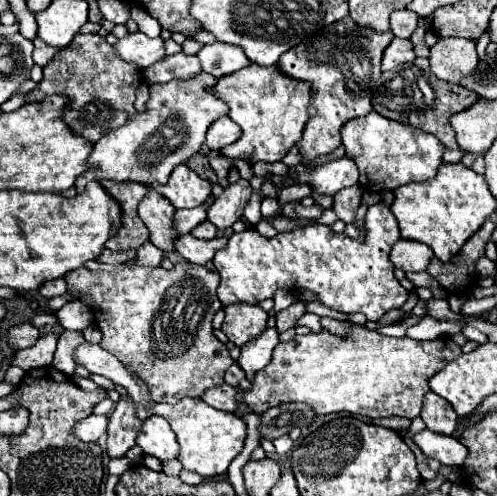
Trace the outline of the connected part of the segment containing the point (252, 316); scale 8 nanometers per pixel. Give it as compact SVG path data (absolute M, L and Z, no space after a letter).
M231 305L225 307L225 321L221 331L237 347L243 347L247 341L259 337L267 327L267 313L257 305Z

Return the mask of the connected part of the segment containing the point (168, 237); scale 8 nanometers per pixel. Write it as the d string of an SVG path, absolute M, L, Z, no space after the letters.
M149 187L145 201L139 205L139 217L149 229L149 241L165 253L175 251L173 243L179 237L177 231L173 229L173 213L175 213L173 205L169 205L165 197L161 197Z

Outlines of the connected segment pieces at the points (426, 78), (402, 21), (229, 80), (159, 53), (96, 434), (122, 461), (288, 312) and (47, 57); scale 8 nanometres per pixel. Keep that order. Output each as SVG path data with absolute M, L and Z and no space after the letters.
M417 57L411 63L399 65L393 71L381 73L377 81L377 89L373 89L373 111L377 111L387 119L393 119L435 135L447 149L459 149L455 141L455 131L449 119L455 113L471 107L475 101L477 101L475 93L467 93L467 89L461 89L459 85L437 79L429 67L429 61L423 57Z
M409 9L393 11L391 13L391 19L389 19L389 25L391 25L391 33L395 37L409 39L411 33L415 31L415 27L417 27L417 13L413 13Z
M251 63L233 75L225 75L217 79L211 95L227 103L227 115L241 127L241 139L219 151L219 155L227 159L243 159L251 163L281 161L301 139L303 127L309 121L309 85L305 81L285 77L275 65L261 67Z
M129 33L127 37L119 39L117 45L117 55L125 61L133 61L139 67L149 67L161 59L165 59L165 43L163 39L151 39L147 35L139 33Z
M89 415L85 421L73 429L81 441L99 441L107 433L109 417L107 415Z
M126 456L111 459L107 465L107 471L110 475L122 475L129 467L131 467L132 462Z
M297 301L291 307L279 311L275 315L275 319L277 319L277 331L283 333L283 331L287 331L291 327L297 327L297 321L299 321L301 315L305 315L305 303L303 301Z
M35 37L35 39L33 39L33 45L35 45L35 51L33 51L33 61L35 61L39 67L49 65L49 63L53 61L53 57L61 51L61 49L57 49L57 47L47 45L47 43L45 43L45 41L41 41L39 37Z

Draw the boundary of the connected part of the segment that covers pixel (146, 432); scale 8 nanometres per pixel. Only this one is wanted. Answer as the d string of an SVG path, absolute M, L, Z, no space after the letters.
M151 415L143 421L141 433L137 435L137 445L143 449L145 455L157 457L161 463L171 461L179 455L179 443L175 439L175 433L169 423L159 415Z

